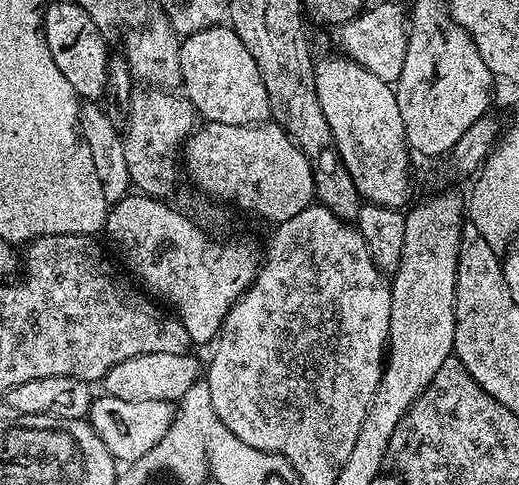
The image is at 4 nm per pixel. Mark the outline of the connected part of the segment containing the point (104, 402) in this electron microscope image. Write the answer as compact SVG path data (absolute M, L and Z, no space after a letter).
M106 393L100 396L100 399L98 396L91 404L89 416L91 428L95 430L97 437L101 437L101 441L105 441L105 449L109 449L113 458L123 465L145 457L145 453L149 453L149 449L153 449L153 445L157 445L157 441L161 441L165 433L169 433L175 420L177 410L175 403L121 401L121 397L113 397Z

